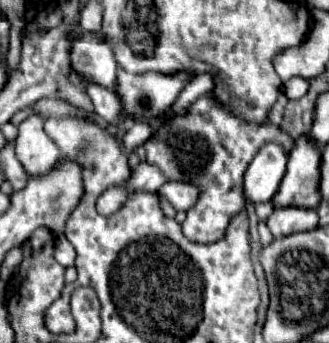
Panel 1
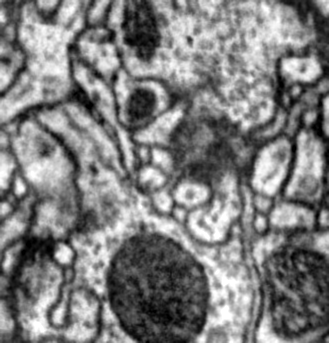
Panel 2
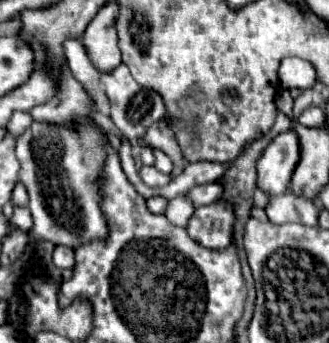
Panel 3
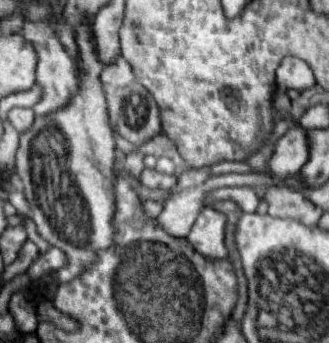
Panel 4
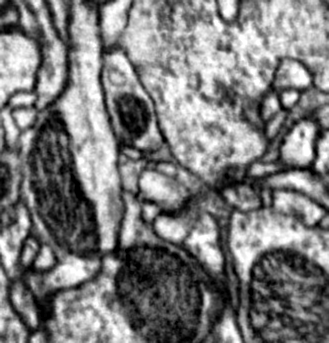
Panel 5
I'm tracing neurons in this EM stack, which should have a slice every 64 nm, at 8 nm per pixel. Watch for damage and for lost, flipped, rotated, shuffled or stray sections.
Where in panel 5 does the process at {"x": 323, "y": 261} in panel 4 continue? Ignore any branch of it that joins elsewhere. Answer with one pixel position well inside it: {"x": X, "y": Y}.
{"x": 300, "y": 295}

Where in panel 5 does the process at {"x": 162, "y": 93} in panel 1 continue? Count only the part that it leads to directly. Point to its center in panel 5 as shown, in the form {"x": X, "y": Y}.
{"x": 132, "y": 111}

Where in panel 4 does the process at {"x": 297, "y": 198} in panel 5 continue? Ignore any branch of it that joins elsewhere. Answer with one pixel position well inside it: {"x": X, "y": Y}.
{"x": 285, "y": 204}

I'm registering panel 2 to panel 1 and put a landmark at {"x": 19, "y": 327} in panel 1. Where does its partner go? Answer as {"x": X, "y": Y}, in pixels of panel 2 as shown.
{"x": 19, "y": 327}

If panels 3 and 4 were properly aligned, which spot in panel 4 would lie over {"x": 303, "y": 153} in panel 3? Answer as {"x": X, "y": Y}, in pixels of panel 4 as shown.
{"x": 303, "y": 153}

